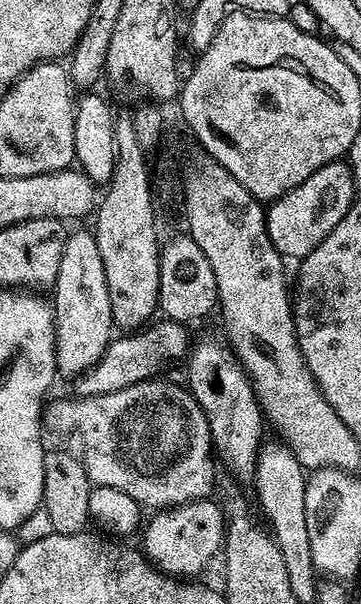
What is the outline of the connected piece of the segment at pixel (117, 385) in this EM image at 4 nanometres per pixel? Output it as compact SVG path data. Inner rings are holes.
M171 323L167 327L158 339L153 342L149 338L143 337L144 334L141 333L131 333L121 335L123 336L121 338L119 336L114 338L102 360L80 380L82 381L81 389L84 392L82 394L93 397L116 393L146 380L149 375L149 373L146 373L147 365L155 369L161 366L165 359L180 358L182 360L188 354L191 345L186 333L188 330L182 324Z

